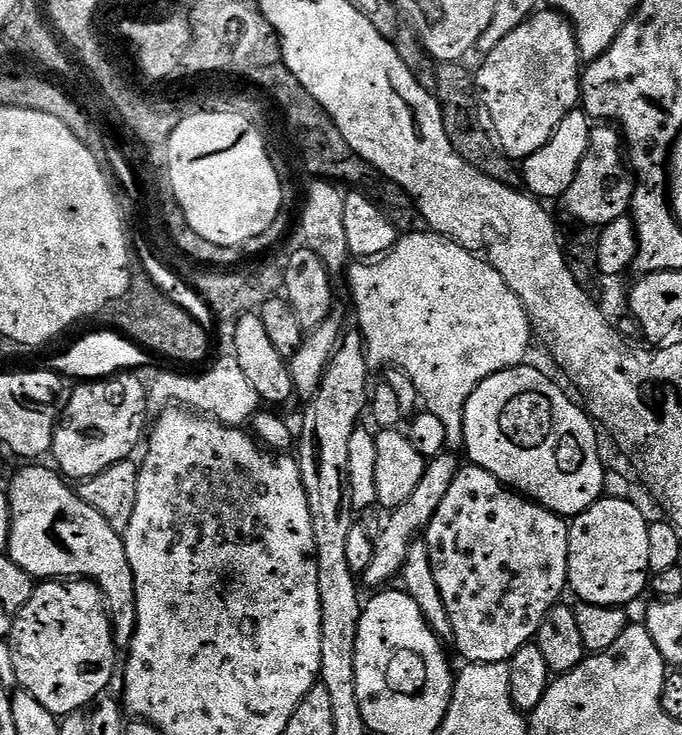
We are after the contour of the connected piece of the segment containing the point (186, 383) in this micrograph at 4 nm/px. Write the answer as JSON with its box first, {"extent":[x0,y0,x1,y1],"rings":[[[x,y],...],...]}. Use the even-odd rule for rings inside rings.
{"extent":[156,354,262,426],"rings":[[[232,354],[222,357],[205,376],[171,376],[164,372],[156,380],[156,392],[160,396],[169,396],[177,405],[187,406],[233,426],[247,425],[262,404],[259,394]]]}

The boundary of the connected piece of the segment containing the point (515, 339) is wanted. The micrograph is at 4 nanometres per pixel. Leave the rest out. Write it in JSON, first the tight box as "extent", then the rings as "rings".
{"extent":[346,230,534,450],"rings":[[[431,230],[423,231],[412,232],[409,236],[401,235],[394,247],[375,262],[356,262],[356,265],[353,263],[346,272],[348,292],[352,295],[353,306],[356,307],[356,320],[360,323],[358,331],[364,338],[369,365],[389,364],[387,366],[389,369],[410,374],[410,382],[414,382],[423,407],[427,411],[438,414],[438,418],[442,418],[448,435],[448,448],[456,450],[464,443],[464,407],[470,398],[470,394],[474,394],[476,387],[486,378],[490,378],[507,368],[514,368],[525,363],[524,355],[528,352],[528,343],[534,340],[534,329],[531,320],[528,318],[528,311],[524,309],[524,303],[518,298],[518,294],[514,294],[514,290],[510,290],[510,286],[506,286],[506,282],[502,278],[502,274],[498,274],[498,270],[491,268],[475,252],[467,252],[456,241]]]}

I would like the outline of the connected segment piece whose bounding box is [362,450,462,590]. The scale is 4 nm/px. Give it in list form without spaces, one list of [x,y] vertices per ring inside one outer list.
[[[448,450],[441,452],[439,456],[431,457],[425,463],[422,482],[418,482],[414,494],[410,494],[410,498],[406,498],[406,502],[402,502],[402,506],[393,508],[387,513],[388,525],[381,530],[380,536],[378,532],[375,537],[374,558],[367,570],[362,573],[365,585],[368,583],[372,590],[380,590],[391,585],[388,583],[395,576],[397,579],[403,573],[404,563],[410,554],[410,546],[427,529],[434,514],[438,514],[438,506],[442,506],[442,498],[446,498],[446,493],[450,491],[450,486],[454,483],[457,474],[460,473],[461,467],[462,461],[456,457],[456,454]]]

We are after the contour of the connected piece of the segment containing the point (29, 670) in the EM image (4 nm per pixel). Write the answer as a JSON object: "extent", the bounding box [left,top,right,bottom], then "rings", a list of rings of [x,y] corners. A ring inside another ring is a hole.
{"extent":[10,578,118,718],"rings":[[[83,578],[37,583],[32,597],[16,615],[10,643],[16,684],[34,694],[34,698],[57,718],[79,713],[99,701],[107,693],[104,691],[112,675],[118,672],[118,645],[112,631],[109,605],[100,587]]]}

